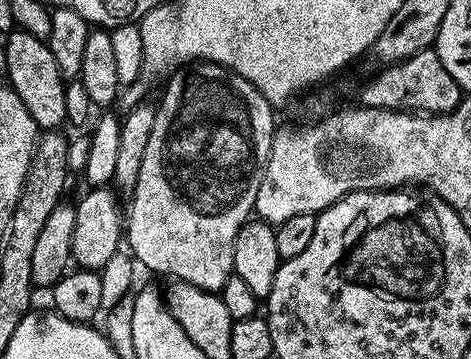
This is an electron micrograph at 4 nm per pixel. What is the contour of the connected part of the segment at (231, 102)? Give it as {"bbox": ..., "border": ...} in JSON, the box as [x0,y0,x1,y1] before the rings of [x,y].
{"bbox":[127,61,275,292],"border":[[[198,61],[196,64],[186,65],[178,69],[165,84],[165,95],[157,106],[155,128],[151,128],[151,140],[147,144],[147,152],[139,168],[139,180],[128,199],[129,206],[127,202],[127,250],[142,267],[145,265],[147,269],[154,270],[157,274],[170,274],[168,277],[178,282],[195,284],[195,288],[220,292],[223,284],[227,284],[227,280],[233,275],[235,236],[239,236],[241,225],[250,221],[254,213],[253,205],[259,196],[259,184],[263,184],[267,160],[271,156],[275,110],[251,83],[243,80],[243,76],[227,69],[226,66],[216,66],[213,62]]]}

